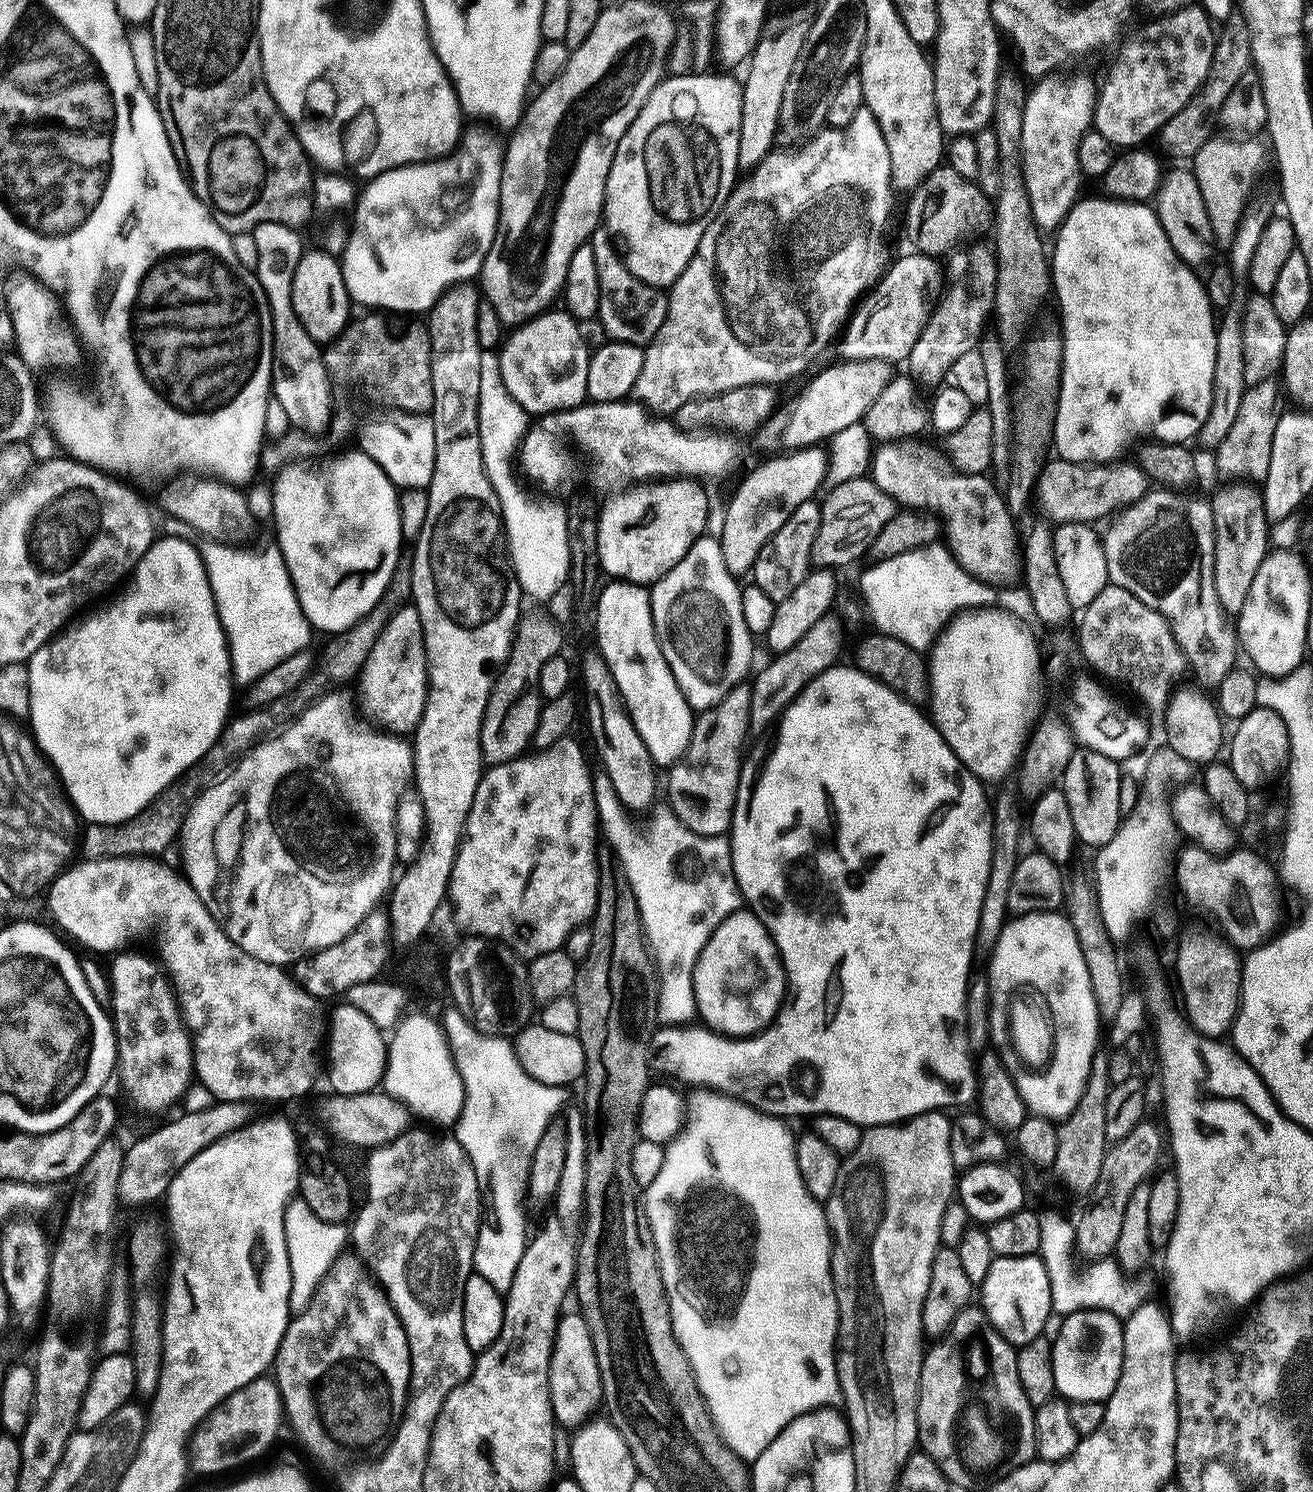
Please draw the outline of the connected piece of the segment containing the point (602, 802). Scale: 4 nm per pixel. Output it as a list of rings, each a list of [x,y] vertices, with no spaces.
[[[597,775],[592,781],[592,789],[596,795],[598,820],[602,825],[603,835],[605,832],[609,842],[612,843],[611,851],[628,879],[637,902],[637,910],[640,912],[640,922],[644,925],[644,939],[650,949],[658,977],[657,1017],[663,1023],[665,1020],[668,1026],[691,1025],[698,1016],[692,981],[698,954],[702,946],[706,946],[712,931],[742,904],[740,887],[736,885],[736,875],[732,865],[732,845],[724,836],[703,836],[690,830],[668,806],[653,807],[652,817],[648,820],[648,829],[639,832],[632,825],[631,818],[627,816],[629,813],[616,796],[608,776]]]

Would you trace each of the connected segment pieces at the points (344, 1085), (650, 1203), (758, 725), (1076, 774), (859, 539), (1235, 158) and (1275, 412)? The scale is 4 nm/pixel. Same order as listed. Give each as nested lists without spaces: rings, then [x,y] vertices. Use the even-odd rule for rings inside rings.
[[[347,1002],[341,1004],[330,1012],[328,1020],[326,1066],[330,1068],[332,1090],[344,1096],[371,1092],[383,1081],[387,1068],[387,1039],[384,1040],[383,1031],[364,1012]]]
[[[717,1090],[698,1091],[702,1092],[692,1092],[686,1096],[686,1123],[664,1148],[662,1168],[654,1182],[650,1183],[643,1193],[642,1211],[646,1217],[646,1227],[654,1238],[656,1261],[665,1285],[684,1280],[692,1280],[692,1284],[704,1284],[704,1280],[716,1280],[716,1276],[724,1272],[724,1284],[728,1284],[724,1292],[688,1292],[688,1300],[676,1300],[676,1304],[666,1304],[666,1307],[672,1316],[672,1332],[690,1362],[700,1393],[704,1396],[708,1412],[712,1421],[716,1423],[721,1438],[741,1460],[751,1462],[762,1454],[762,1450],[766,1450],[766,1446],[770,1446],[770,1442],[774,1442],[774,1438],[778,1438],[780,1431],[794,1417],[815,1408],[835,1405],[841,1399],[840,1379],[836,1377],[836,1327],[840,1319],[831,1270],[834,1240],[830,1235],[828,1218],[821,1201],[809,1194],[802,1182],[802,1174],[798,1174],[796,1141],[794,1132],[784,1125],[787,1123],[735,1095]],[[712,1192],[720,1192],[720,1212],[714,1213],[713,1216]],[[723,1244],[728,1247],[725,1252],[720,1249]]]
[[[829,614],[818,618],[810,630],[790,650],[773,655],[772,661],[755,673],[756,681],[751,681],[753,700],[750,702],[750,718],[748,730],[753,737],[760,736],[768,727],[775,725],[784,715],[784,709],[796,699],[801,690],[807,686],[818,674],[822,674],[827,668],[833,667],[844,648],[844,624],[835,614]]]
[[[1087,750],[1073,751],[1070,762],[1062,777],[1062,787],[1066,794],[1066,802],[1070,802],[1070,818],[1074,818],[1076,839],[1081,845],[1089,844],[1092,850],[1106,846],[1114,838],[1122,823],[1120,812],[1120,768],[1117,761],[1106,758],[1106,754],[1098,754]]]
[[[859,478],[848,482],[843,482],[840,486],[823,493],[824,500],[819,501],[820,521],[818,522],[818,538],[814,538],[812,547],[812,568],[827,568],[829,570],[840,570],[843,564],[852,564],[859,556],[863,557],[867,553],[868,547],[878,538],[882,526],[890,522],[890,518],[895,516],[898,508],[892,497],[888,496],[870,478]]]
[[[1209,138],[1202,150],[1191,161],[1190,171],[1198,182],[1202,194],[1202,206],[1206,206],[1206,218],[1210,218],[1213,241],[1218,245],[1231,245],[1236,237],[1236,227],[1250,199],[1252,179],[1255,178],[1262,160],[1262,148],[1256,138]]]
[[[1272,378],[1264,379],[1257,384],[1248,384],[1242,394],[1242,402],[1238,405],[1238,415],[1234,418],[1234,426],[1230,426],[1230,434],[1215,449],[1216,464],[1228,477],[1237,472],[1237,477],[1249,478],[1253,481],[1263,481],[1270,466],[1270,450],[1274,446],[1274,430],[1278,426],[1282,415],[1279,408],[1280,396],[1282,400],[1282,388]]]

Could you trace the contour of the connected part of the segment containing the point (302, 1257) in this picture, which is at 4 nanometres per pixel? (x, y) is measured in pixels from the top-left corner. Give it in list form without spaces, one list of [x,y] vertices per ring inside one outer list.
[[[301,1198],[289,1200],[288,1208],[284,1211],[284,1241],[288,1247],[288,1261],[292,1275],[288,1306],[293,1313],[301,1312],[308,1305],[322,1278],[345,1251],[344,1230],[346,1230],[344,1224],[322,1222],[322,1218],[318,1218],[318,1214],[305,1200]]]

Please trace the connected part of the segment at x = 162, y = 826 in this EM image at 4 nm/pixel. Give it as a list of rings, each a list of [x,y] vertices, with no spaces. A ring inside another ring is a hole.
[[[254,710],[246,713],[248,715],[244,718],[229,719],[220,737],[210,746],[208,755],[192,765],[169,788],[159,792],[137,816],[131,816],[120,824],[88,824],[85,832],[84,829],[82,832],[82,848],[84,844],[85,852],[83,855],[90,860],[107,860],[109,856],[156,858],[164,854],[160,852],[177,843],[180,827],[183,826],[189,808],[200,797],[200,793],[218,786],[223,776],[234,774],[234,770],[240,765],[240,757],[245,756],[261,737],[273,731],[271,728],[276,724],[276,716],[272,712],[275,711]]]

